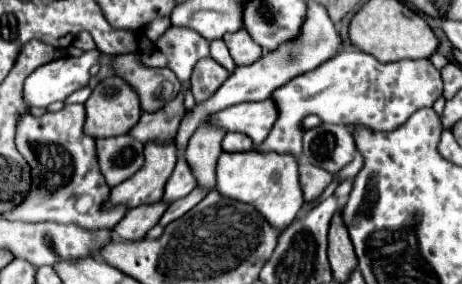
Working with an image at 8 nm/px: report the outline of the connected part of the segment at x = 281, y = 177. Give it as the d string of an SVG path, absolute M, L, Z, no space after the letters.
M222 152L216 164L216 190L230 200L254 206L278 232L284 232L304 206L298 184L298 162L292 154L276 152Z

